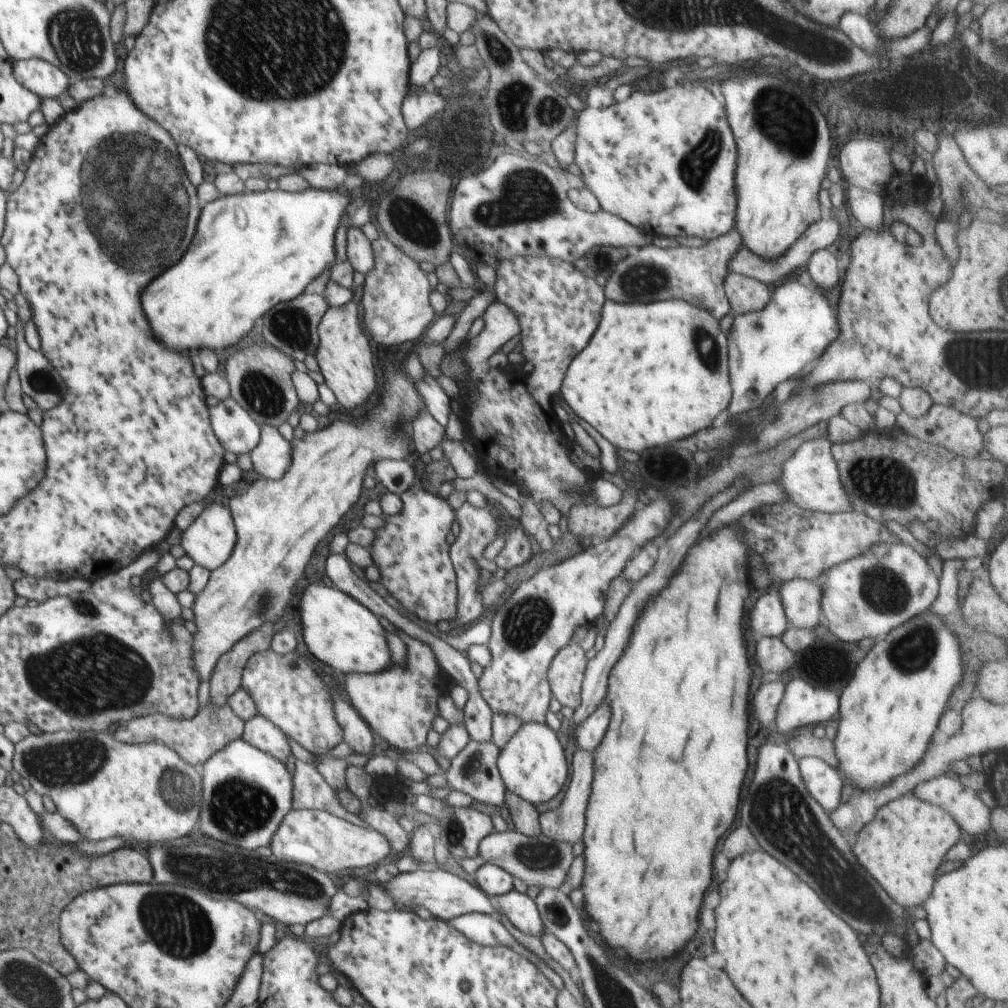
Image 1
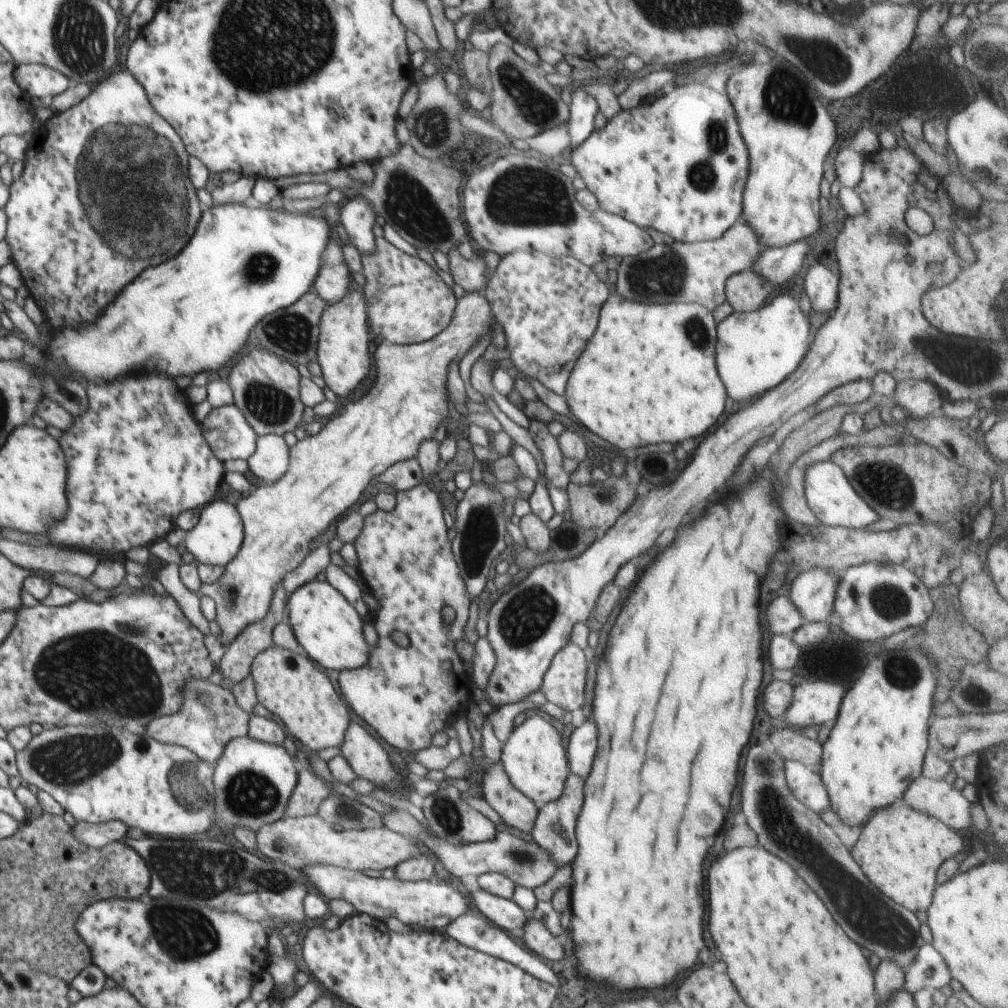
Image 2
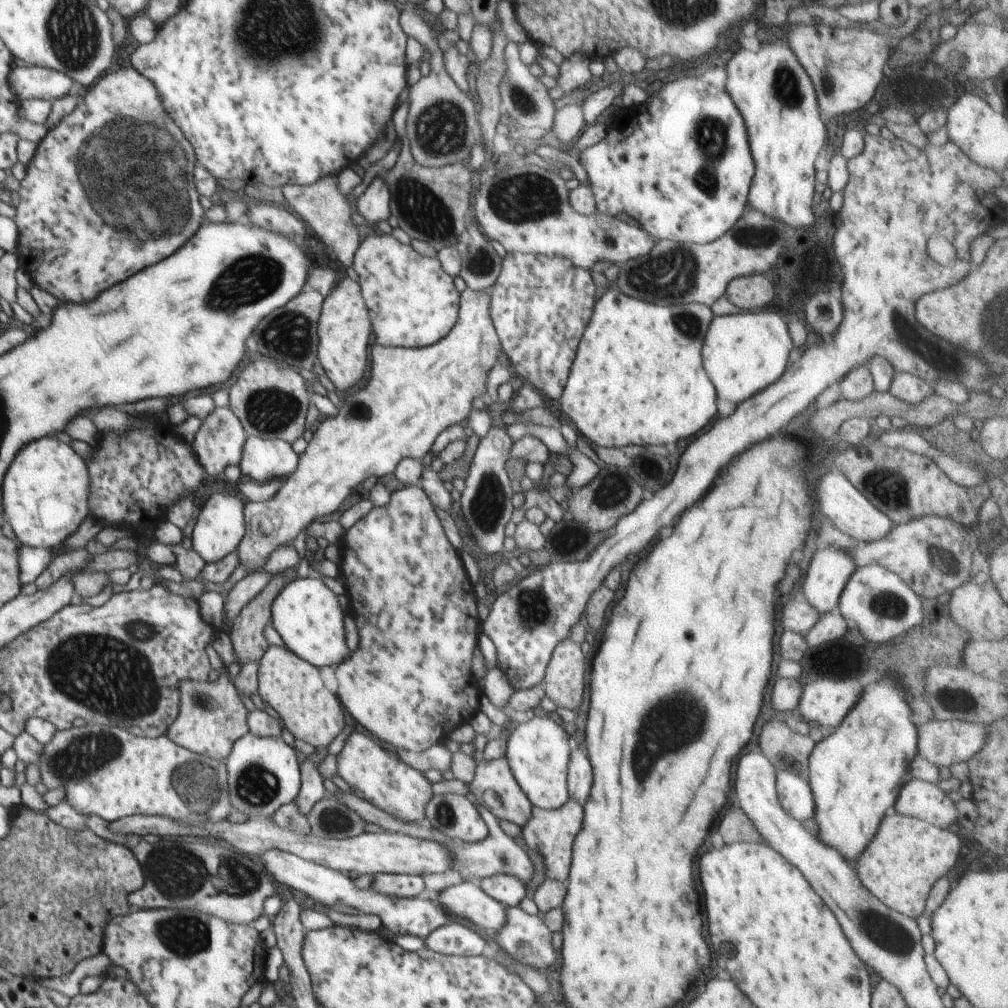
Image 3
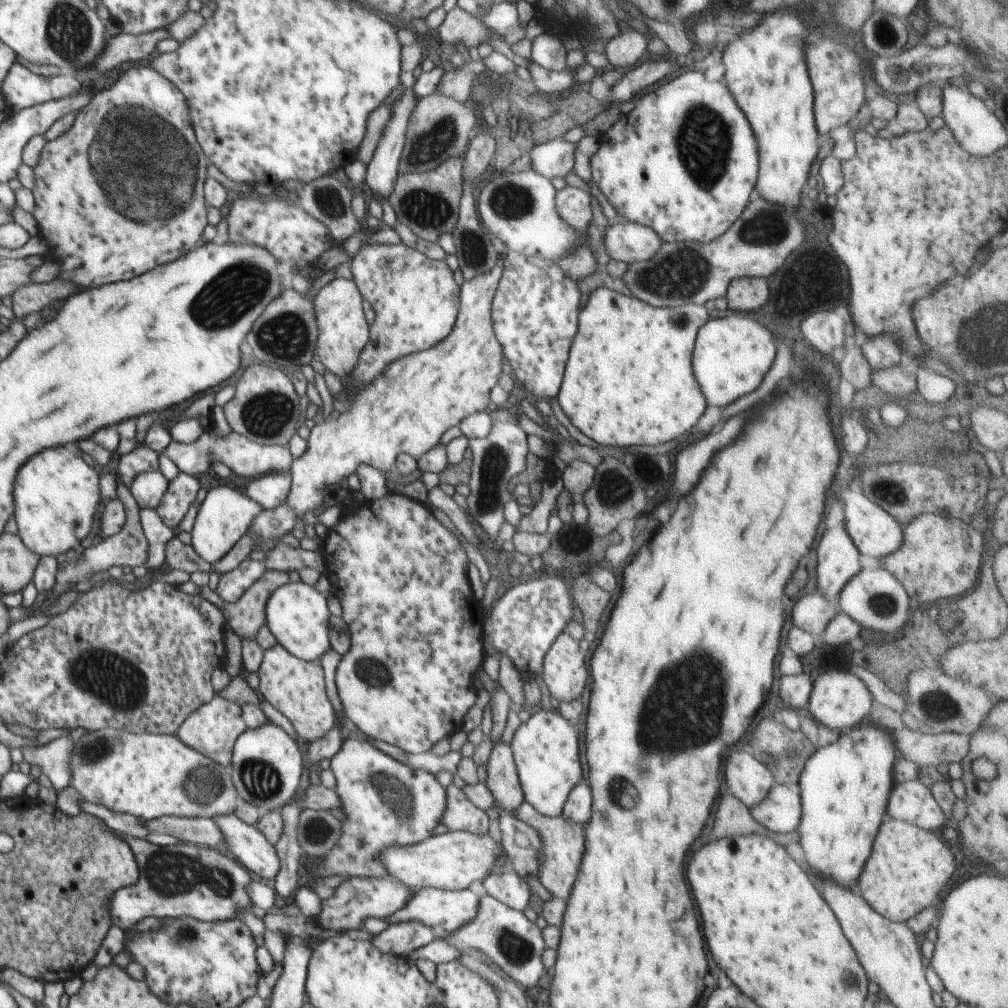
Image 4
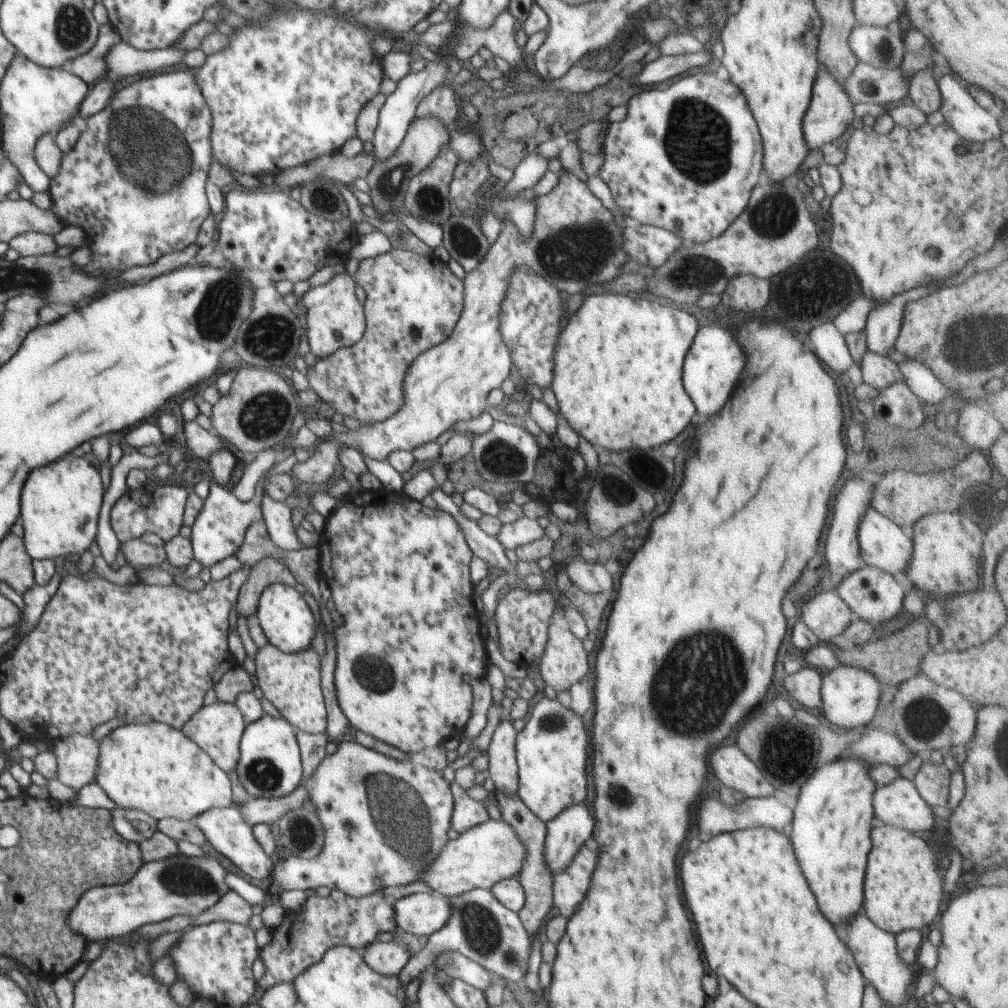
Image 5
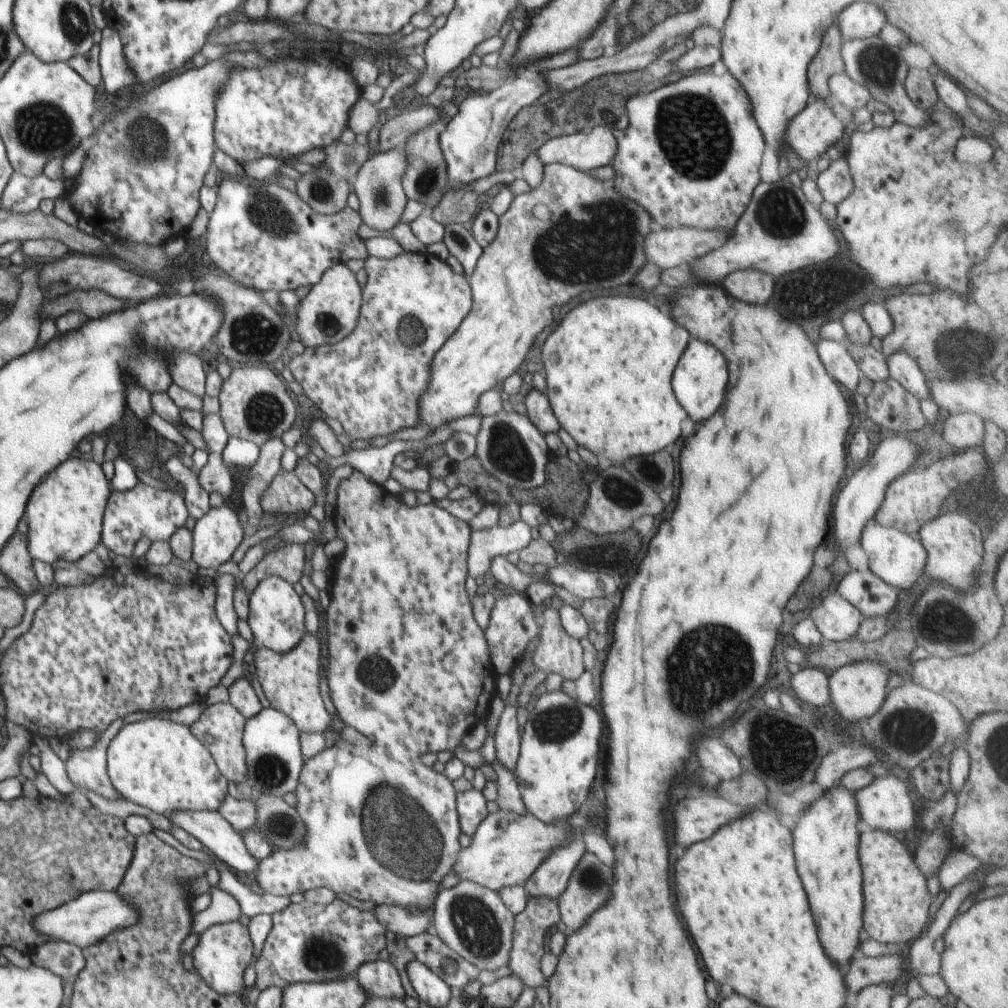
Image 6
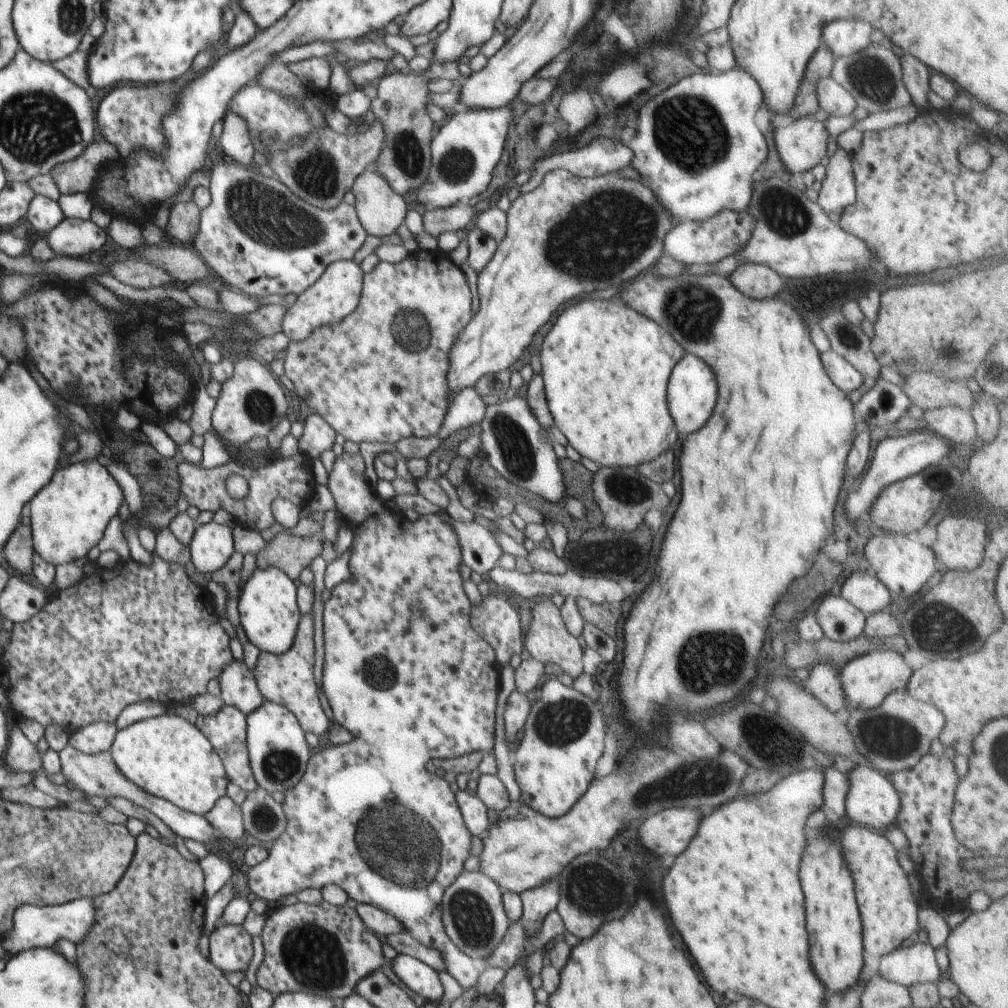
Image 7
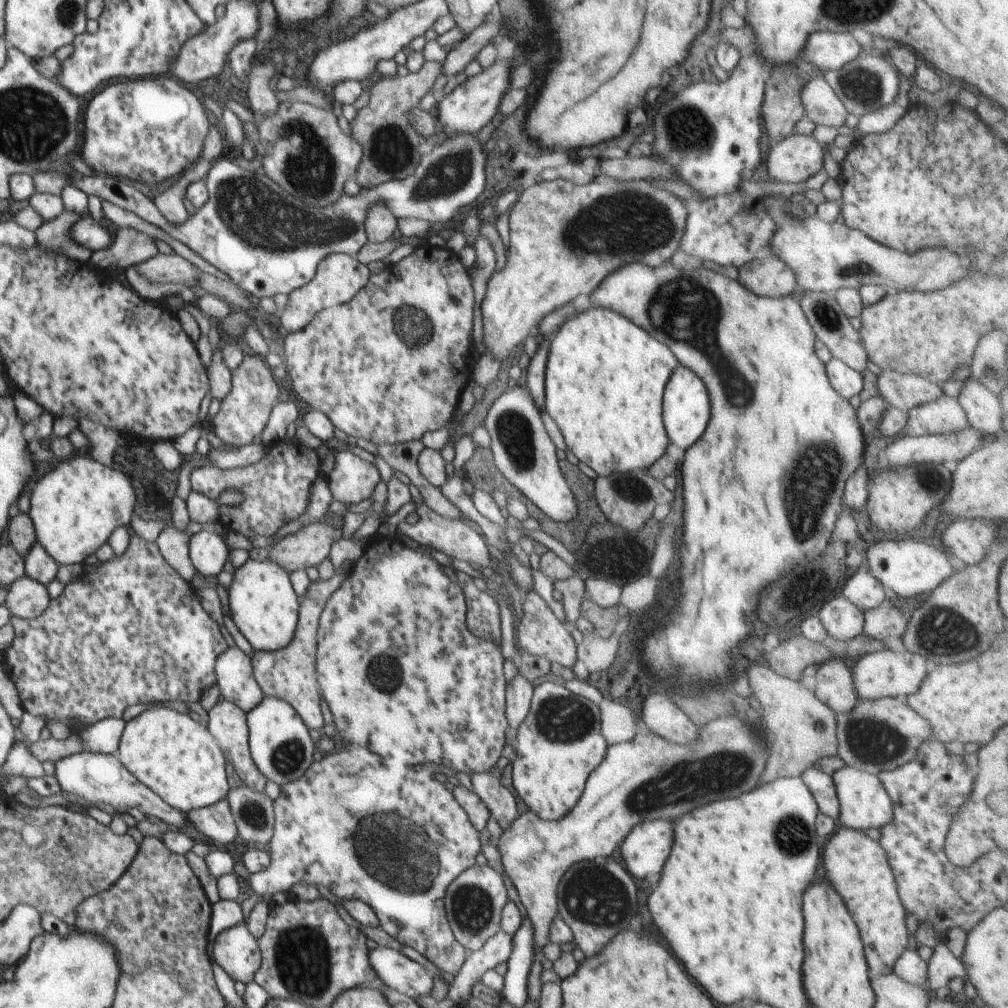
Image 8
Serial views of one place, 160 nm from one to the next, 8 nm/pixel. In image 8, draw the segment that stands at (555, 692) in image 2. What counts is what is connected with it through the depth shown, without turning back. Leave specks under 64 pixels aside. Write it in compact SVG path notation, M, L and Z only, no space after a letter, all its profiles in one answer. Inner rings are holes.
M535 589L524 593L523 612L518 624L518 644L525 653L547 658L550 662L558 662L566 668L572 668L577 659L577 644L574 643L570 628L556 618L546 602Z

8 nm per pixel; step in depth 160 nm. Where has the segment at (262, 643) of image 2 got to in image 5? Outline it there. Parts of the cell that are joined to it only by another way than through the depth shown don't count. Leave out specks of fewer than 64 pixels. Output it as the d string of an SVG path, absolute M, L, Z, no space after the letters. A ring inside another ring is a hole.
M272 557L263 558L250 568L247 579L240 587L236 605L238 615L254 618L260 595L272 583L294 587L297 580L282 561Z

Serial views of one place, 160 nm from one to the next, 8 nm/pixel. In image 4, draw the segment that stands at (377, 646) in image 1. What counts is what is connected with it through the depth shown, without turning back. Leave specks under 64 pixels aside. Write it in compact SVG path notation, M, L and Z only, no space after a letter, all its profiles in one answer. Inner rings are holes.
M302 581L288 582L268 597L265 606L265 623L278 644L296 658L318 661L331 648L328 636L331 614L328 611L326 598L326 593L320 593L313 586Z

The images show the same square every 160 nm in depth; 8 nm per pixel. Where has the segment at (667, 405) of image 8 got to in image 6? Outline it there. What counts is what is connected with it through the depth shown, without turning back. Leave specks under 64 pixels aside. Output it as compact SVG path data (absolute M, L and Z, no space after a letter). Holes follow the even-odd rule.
M691 338L674 369L671 385L676 400L695 424L708 420L722 406L727 388L732 383L729 378L728 364L720 352L710 343Z

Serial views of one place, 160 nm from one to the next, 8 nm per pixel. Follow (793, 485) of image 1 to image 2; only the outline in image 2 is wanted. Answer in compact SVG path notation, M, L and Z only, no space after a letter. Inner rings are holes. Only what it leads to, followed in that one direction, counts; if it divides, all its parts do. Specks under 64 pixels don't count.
M831 460L814 463L808 468L804 486L807 505L824 525L866 529L868 524L880 520L879 514L854 490L840 466Z

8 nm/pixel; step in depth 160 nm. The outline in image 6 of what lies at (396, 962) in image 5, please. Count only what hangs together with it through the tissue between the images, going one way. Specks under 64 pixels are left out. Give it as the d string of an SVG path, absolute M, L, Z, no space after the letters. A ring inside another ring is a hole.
M390 961L367 962L360 965L354 974L359 985L367 992L370 1000L404 1000L406 994L400 981L400 974Z

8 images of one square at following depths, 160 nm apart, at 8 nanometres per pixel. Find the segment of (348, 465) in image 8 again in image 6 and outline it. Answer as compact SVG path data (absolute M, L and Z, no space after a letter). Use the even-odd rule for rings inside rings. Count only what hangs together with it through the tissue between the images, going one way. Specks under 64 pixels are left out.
M352 472L346 480L340 482L337 489L336 507L333 511L333 522L336 526L337 537L344 540L344 552L332 563L332 576L328 586L331 595L330 607L326 611L328 626L328 686L330 696L338 714L339 725L348 726L364 734L369 741L380 742L386 746L388 752L400 756L420 756L432 752L437 754L444 750L455 753L463 737L468 734L478 722L485 722L489 713L489 705L497 694L498 675L492 667L490 652L484 632L476 623L474 610L466 592L467 556L470 538L473 530L469 524L463 522L433 504L418 504L412 508L406 506L398 495L387 491L372 494L372 500L368 504L363 503L368 484L374 484L362 472Z

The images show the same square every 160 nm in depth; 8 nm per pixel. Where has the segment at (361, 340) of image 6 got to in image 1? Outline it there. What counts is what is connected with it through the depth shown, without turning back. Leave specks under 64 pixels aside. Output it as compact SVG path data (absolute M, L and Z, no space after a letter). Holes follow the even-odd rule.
M379 237L371 242L374 266L365 274L362 308L364 308L363 326L373 345L400 346L414 342L434 322L436 313L430 305L430 282L426 272L403 250L394 246L388 237Z

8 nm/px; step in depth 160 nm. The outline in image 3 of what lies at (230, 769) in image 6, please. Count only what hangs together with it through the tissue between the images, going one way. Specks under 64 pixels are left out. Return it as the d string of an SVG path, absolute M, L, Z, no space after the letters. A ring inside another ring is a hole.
M224 675L215 682L208 680L206 683L186 679L180 682L179 693L182 695L179 715L169 726L166 736L193 753L226 762L236 740L249 733L249 712L240 700L234 684Z

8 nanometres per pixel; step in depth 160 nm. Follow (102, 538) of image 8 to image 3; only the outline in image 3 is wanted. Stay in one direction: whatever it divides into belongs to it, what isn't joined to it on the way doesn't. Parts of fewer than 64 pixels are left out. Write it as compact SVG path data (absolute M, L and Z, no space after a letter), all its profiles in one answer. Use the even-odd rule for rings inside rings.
M54 436L24 446L13 458L2 485L3 513L22 545L55 549L90 516L91 478L84 459Z

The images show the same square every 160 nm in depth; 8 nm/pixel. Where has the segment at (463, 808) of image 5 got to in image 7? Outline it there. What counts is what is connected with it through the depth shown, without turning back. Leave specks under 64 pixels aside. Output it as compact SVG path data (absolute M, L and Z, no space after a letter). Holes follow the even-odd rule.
M455 789L455 797L468 830L474 836L483 838L491 826L487 806L477 795L466 792L466 789L463 791Z

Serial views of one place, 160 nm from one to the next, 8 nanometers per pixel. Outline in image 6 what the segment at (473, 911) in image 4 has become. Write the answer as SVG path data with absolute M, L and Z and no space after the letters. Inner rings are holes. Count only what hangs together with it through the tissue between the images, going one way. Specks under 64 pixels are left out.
M377 905L372 912L387 931L398 936L413 937L426 933L428 911L409 911L400 905Z

